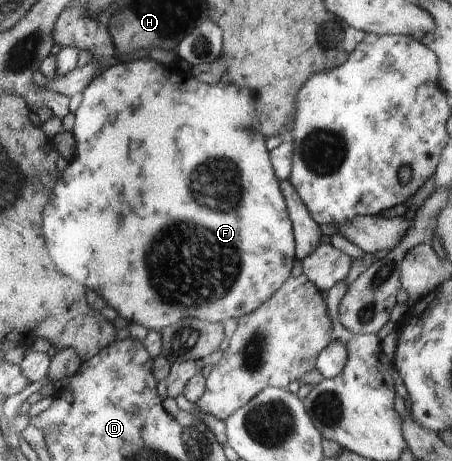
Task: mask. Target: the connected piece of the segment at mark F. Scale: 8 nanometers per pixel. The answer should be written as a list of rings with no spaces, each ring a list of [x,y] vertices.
[[[151,57],[141,60],[133,60],[128,63],[117,63],[108,69],[105,69],[93,81],[93,84],[87,88],[83,94],[83,102],[81,103],[76,114],[76,123],[74,127],[74,136],[79,146],[79,154],[77,154],[77,162],[71,162],[71,168],[67,168],[65,178],[59,182],[57,186],[57,194],[53,194],[51,202],[49,202],[49,210],[45,210],[45,234],[49,238],[49,250],[53,250],[53,260],[57,262],[57,266],[61,270],[65,270],[65,274],[69,274],[71,278],[77,278],[79,282],[85,282],[85,286],[93,288],[100,292],[108,302],[109,306],[115,308],[120,312],[121,323],[137,323],[145,326],[148,329],[155,329],[156,331],[163,330],[168,326],[176,324],[179,318],[183,316],[193,316],[193,318],[201,320],[209,320],[209,322],[225,322],[229,318],[241,318],[247,316],[249,312],[259,309],[265,301],[268,301],[273,293],[281,288],[281,285],[288,280],[295,262],[295,242],[293,242],[293,230],[291,230],[291,219],[288,215],[287,205],[283,198],[283,193],[279,190],[279,182],[277,182],[277,174],[273,172],[269,162],[269,152],[265,148],[264,134],[260,133],[260,120],[255,108],[255,100],[249,94],[249,90],[245,88],[235,88],[235,86],[225,86],[225,84],[201,84],[195,78],[181,78],[177,72],[171,72],[169,68],[157,64]]]

